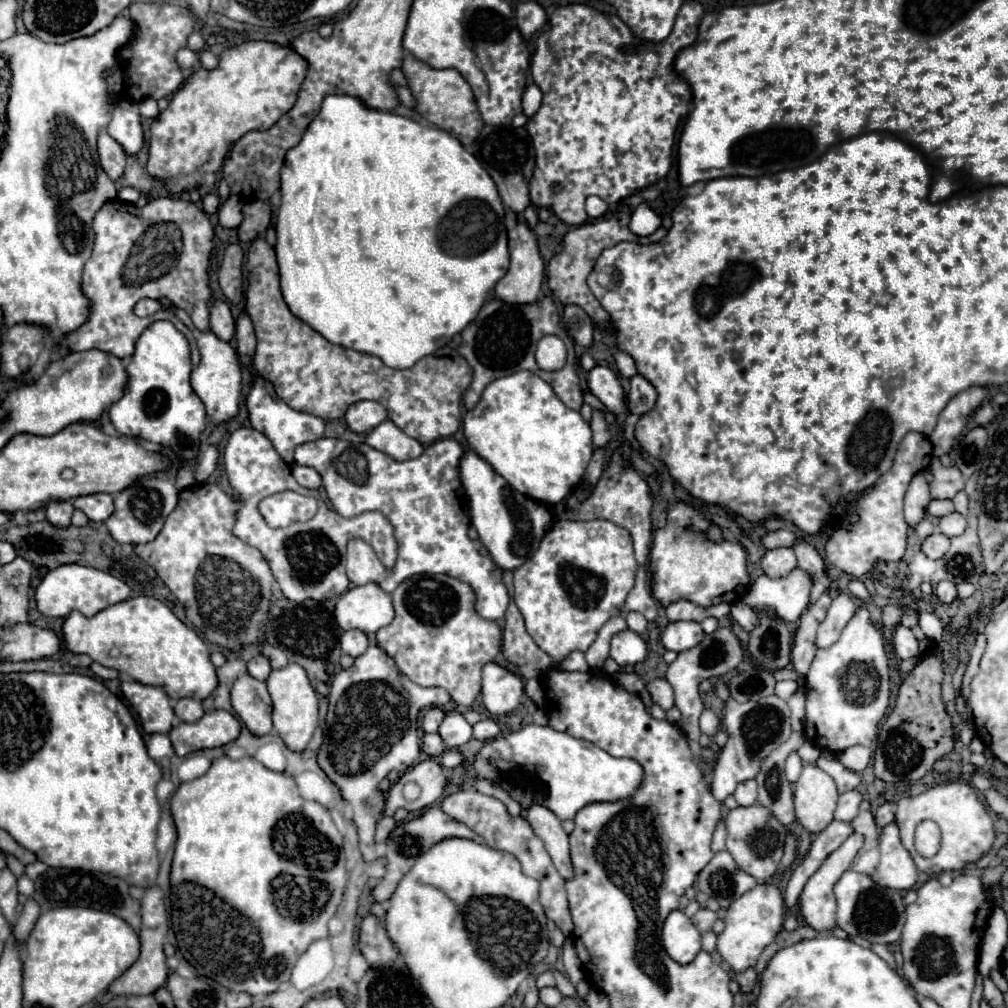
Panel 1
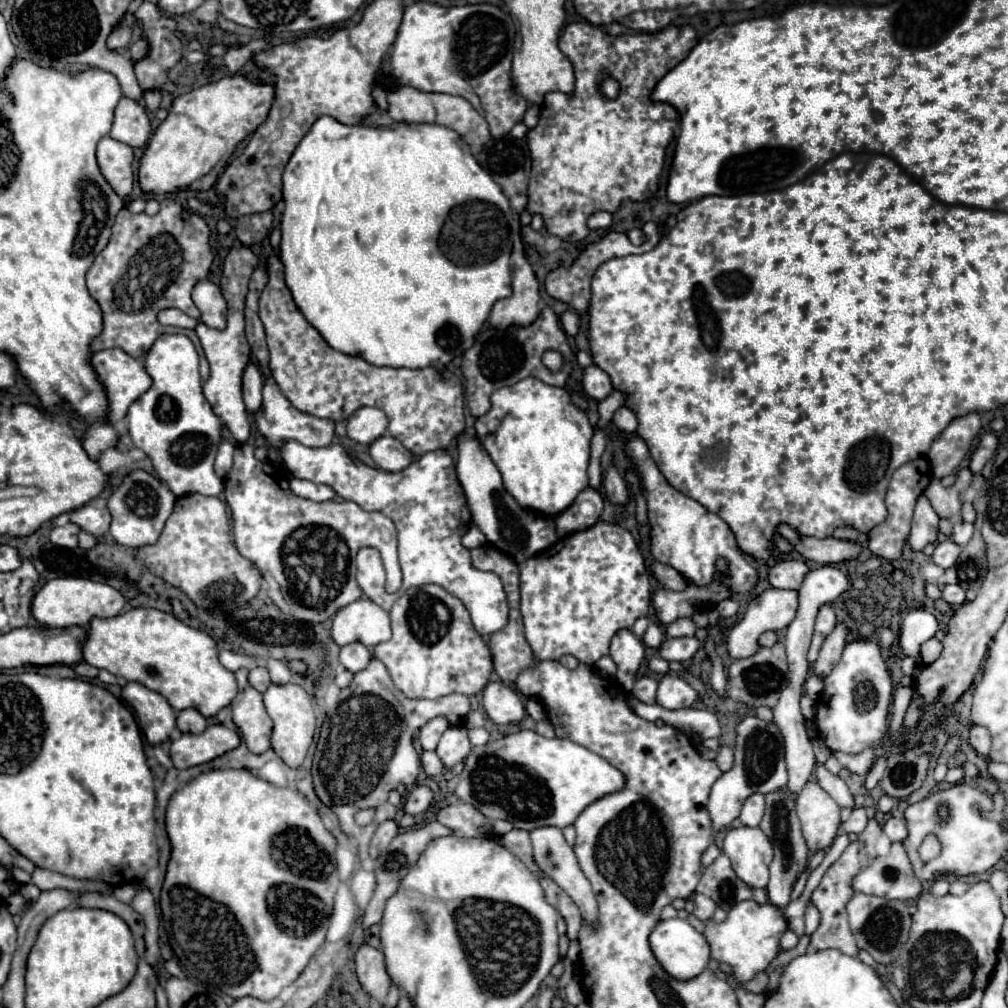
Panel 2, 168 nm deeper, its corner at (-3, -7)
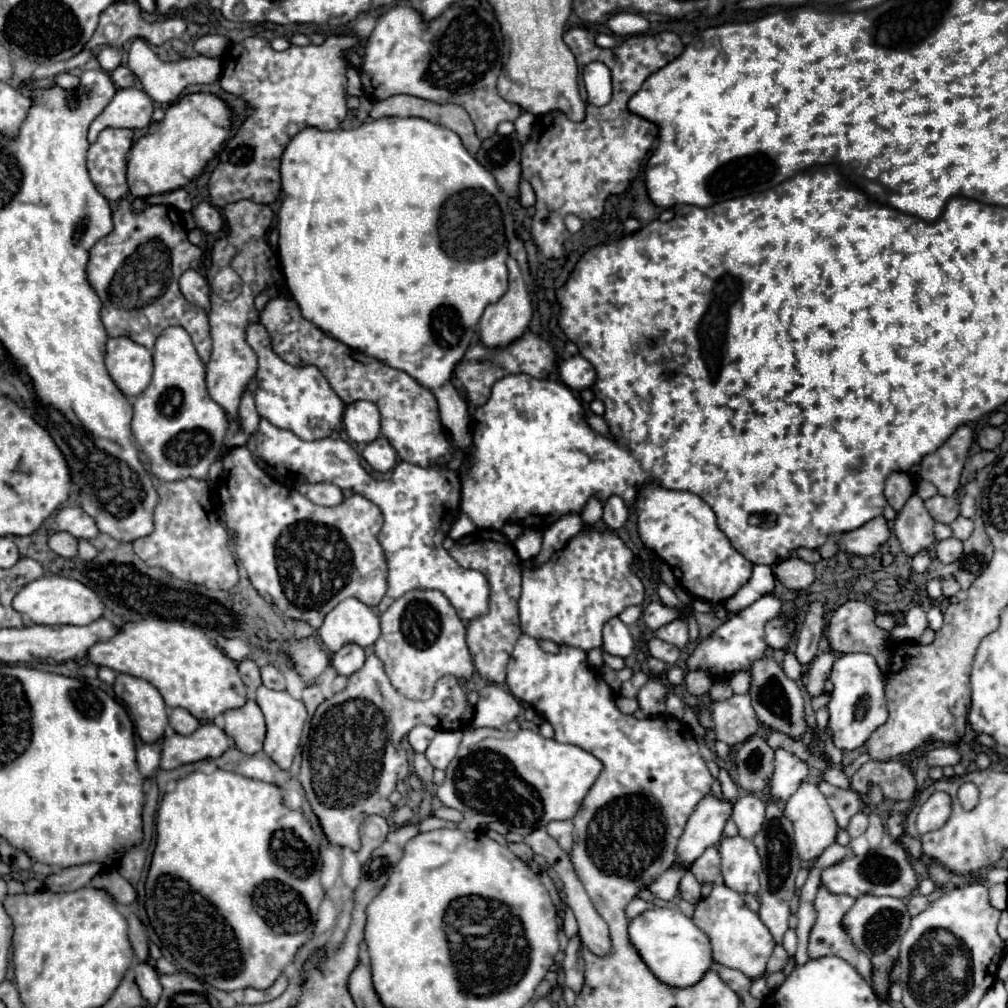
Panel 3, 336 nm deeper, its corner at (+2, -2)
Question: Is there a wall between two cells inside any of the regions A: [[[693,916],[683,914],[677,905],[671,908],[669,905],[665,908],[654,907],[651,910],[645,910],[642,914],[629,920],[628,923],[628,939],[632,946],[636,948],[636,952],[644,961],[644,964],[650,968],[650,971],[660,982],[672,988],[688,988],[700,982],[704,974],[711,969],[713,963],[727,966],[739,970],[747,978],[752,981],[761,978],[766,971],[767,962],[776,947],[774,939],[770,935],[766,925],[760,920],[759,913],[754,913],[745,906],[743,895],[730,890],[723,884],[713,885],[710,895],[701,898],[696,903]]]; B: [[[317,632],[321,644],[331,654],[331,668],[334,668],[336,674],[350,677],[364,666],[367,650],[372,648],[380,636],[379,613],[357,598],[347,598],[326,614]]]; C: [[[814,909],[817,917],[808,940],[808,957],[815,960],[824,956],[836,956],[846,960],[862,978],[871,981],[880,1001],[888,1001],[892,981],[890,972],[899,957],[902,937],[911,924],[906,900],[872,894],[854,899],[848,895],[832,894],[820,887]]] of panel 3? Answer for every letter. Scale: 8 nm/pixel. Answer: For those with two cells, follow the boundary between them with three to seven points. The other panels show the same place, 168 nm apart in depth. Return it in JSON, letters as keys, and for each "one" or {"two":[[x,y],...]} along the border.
{"A":{"two":[[691,917],[709,940],[713,962]]},"B":{"two":[[366,650],[357,643],[346,643],[331,655]]},"C":{"two":[[855,899],[843,915],[841,924],[851,942],[871,962],[872,971],[870,979]]}}

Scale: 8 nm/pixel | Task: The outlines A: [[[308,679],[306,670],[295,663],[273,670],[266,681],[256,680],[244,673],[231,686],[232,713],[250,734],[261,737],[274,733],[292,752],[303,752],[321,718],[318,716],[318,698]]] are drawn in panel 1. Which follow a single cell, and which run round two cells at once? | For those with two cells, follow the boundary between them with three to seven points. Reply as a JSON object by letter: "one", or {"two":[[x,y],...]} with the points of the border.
{"A":{"two":[[266,681],[265,686],[271,700],[271,722],[274,732]]}}

